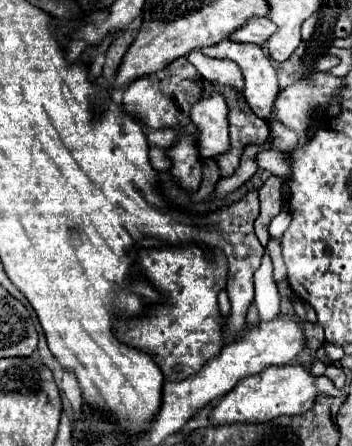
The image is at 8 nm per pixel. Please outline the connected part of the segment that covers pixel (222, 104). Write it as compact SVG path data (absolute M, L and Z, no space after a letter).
M198 78L202 82L202 98L192 106L192 122L200 128L200 136L198 136L198 146L200 146L200 156L202 158L210 158L214 160L216 156L224 154L230 150L230 136L228 136L228 106L226 100L220 92L216 92L212 88L212 82L204 82L202 78Z

